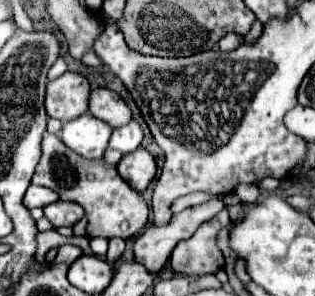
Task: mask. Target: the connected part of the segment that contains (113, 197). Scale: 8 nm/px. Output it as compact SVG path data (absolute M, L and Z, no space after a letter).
M45 132L43 134L43 156L35 168L33 184L51 188L59 194L61 200L71 200L83 206L87 216L87 236L89 238L133 238L139 234L149 216L147 202L137 194L119 174L117 168L107 164L105 158L87 160L77 152L69 150L57 136Z

